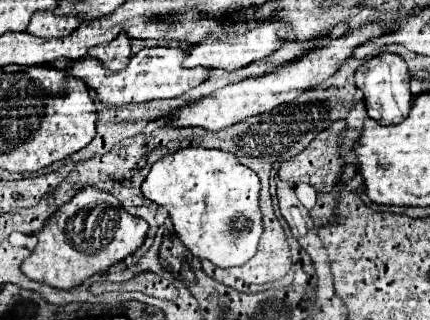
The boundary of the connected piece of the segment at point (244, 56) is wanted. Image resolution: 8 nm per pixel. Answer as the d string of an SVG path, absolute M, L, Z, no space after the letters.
M273 20L273 22L265 22L263 26L259 26L257 30L237 38L237 40L231 40L231 42L219 42L219 40L205 40L201 44L195 44L191 50L189 50L189 58L185 60L187 66L203 66L203 68L225 68L225 70L235 70L235 68L241 68L241 66L247 66L255 60L261 60L265 56L269 56L271 52L275 52L285 40L281 40L277 36L277 32L285 28L285 22L281 20Z

